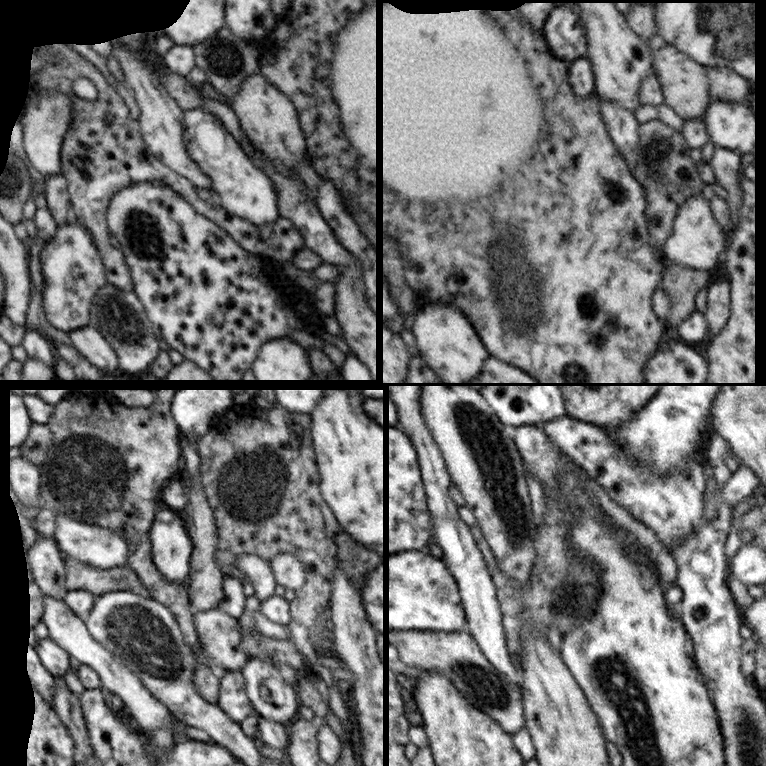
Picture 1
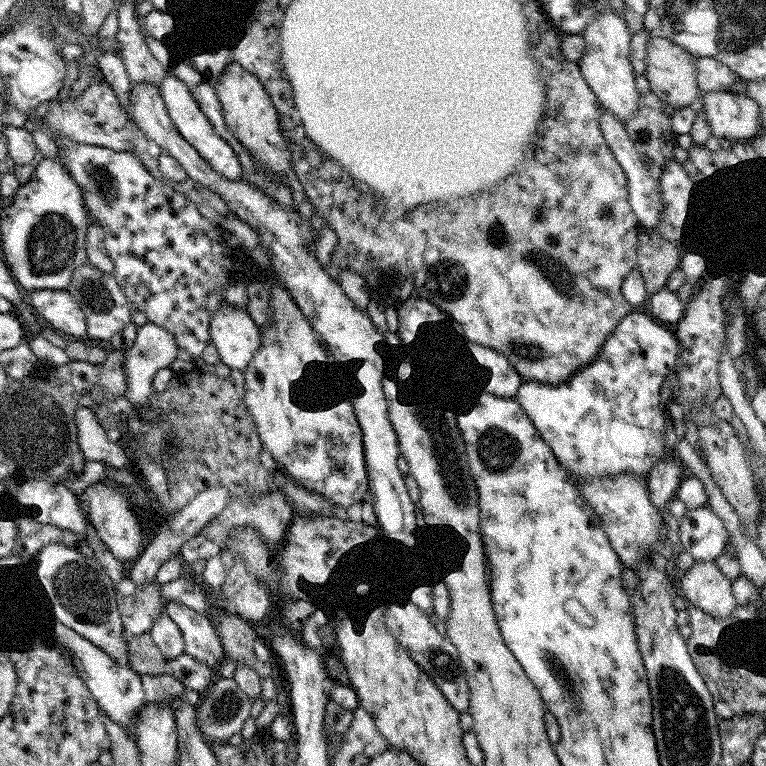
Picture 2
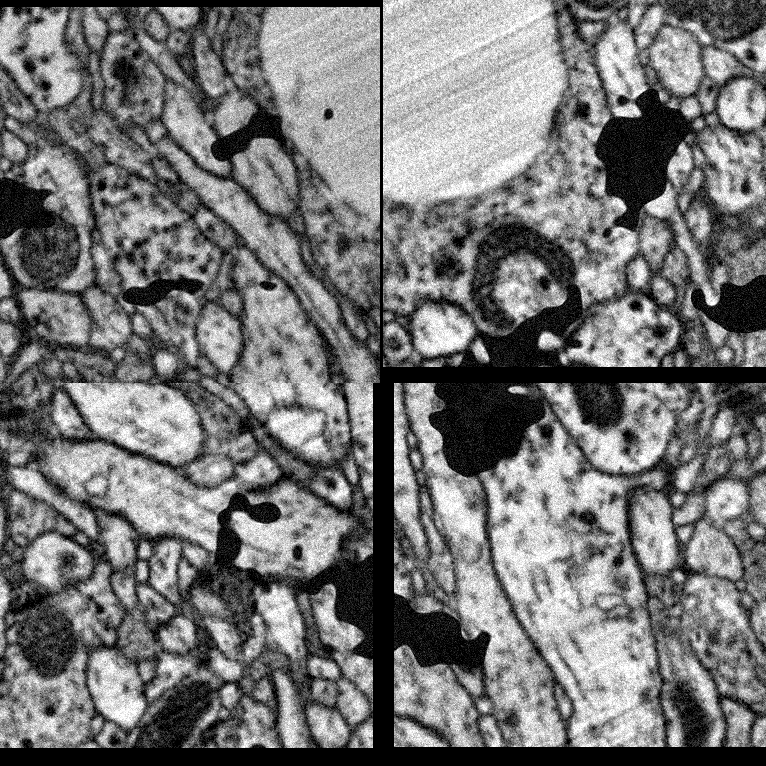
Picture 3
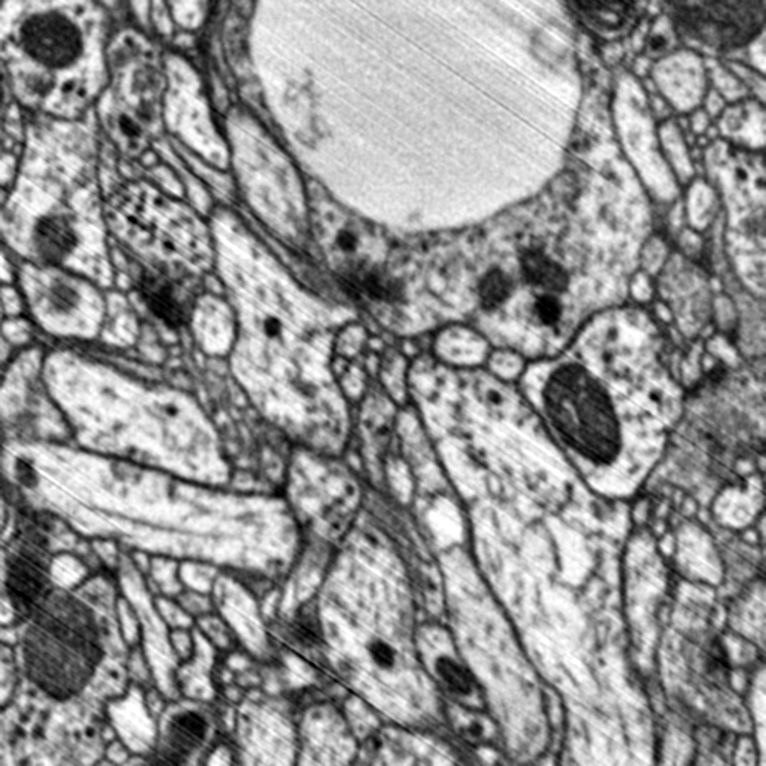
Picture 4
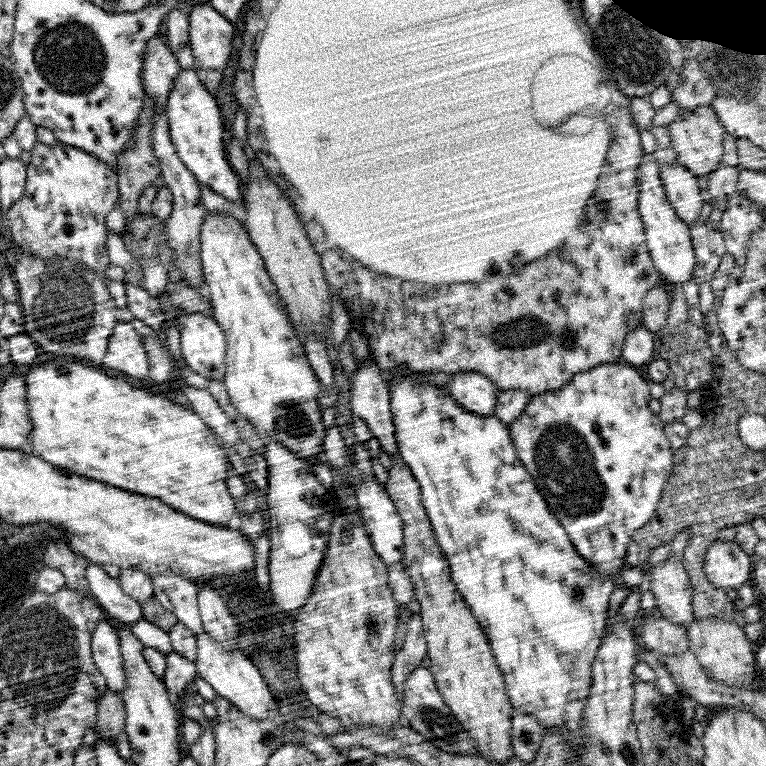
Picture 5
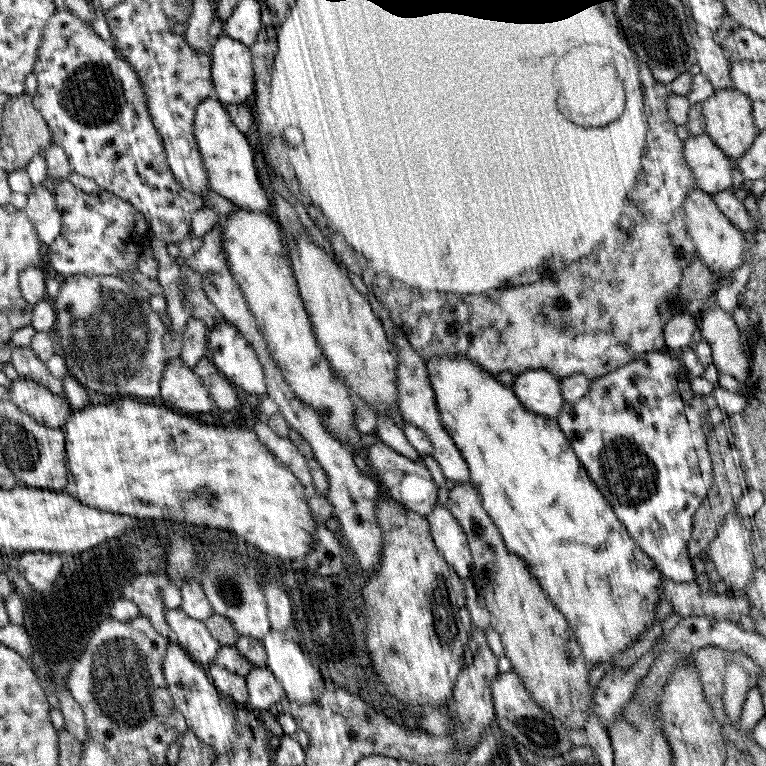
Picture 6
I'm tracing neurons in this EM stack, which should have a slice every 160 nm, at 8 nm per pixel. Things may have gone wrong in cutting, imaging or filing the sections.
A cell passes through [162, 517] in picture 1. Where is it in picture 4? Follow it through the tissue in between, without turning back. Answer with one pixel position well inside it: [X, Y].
[160, 655]

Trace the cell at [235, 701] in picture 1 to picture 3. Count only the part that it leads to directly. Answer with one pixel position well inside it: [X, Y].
[159, 611]

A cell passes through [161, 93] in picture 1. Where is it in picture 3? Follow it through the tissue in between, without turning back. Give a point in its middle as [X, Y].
[274, 243]

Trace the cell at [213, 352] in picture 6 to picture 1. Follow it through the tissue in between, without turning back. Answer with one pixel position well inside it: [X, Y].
[282, 369]

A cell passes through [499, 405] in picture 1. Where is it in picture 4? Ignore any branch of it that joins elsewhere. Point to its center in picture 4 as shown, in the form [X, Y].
[507, 365]

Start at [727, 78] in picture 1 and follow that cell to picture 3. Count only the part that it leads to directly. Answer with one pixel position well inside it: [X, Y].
[722, 67]

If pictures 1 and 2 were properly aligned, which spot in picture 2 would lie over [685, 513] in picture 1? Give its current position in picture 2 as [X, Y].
[631, 493]

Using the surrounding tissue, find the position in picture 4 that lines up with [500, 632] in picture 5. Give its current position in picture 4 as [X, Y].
[519, 583]

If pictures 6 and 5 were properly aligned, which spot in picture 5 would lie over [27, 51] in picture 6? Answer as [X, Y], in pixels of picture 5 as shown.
[8, 6]

